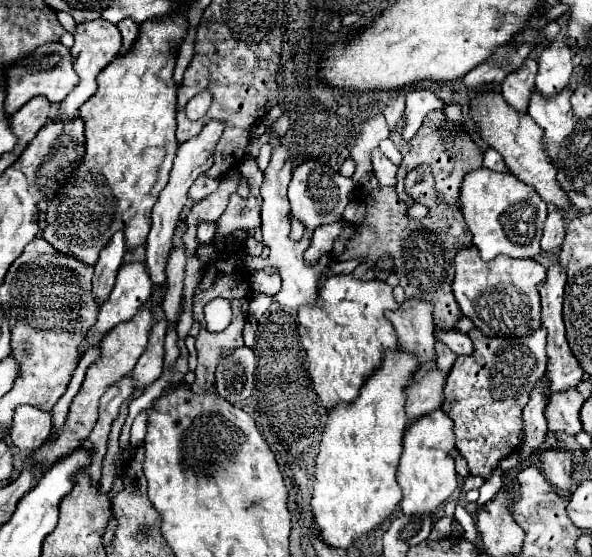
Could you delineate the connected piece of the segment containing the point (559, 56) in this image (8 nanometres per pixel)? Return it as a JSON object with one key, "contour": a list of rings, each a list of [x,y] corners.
{"contour":[[[554,39],[550,47],[544,47],[538,59],[536,89],[544,99],[550,99],[564,91],[572,77],[572,49],[564,39]]]}

